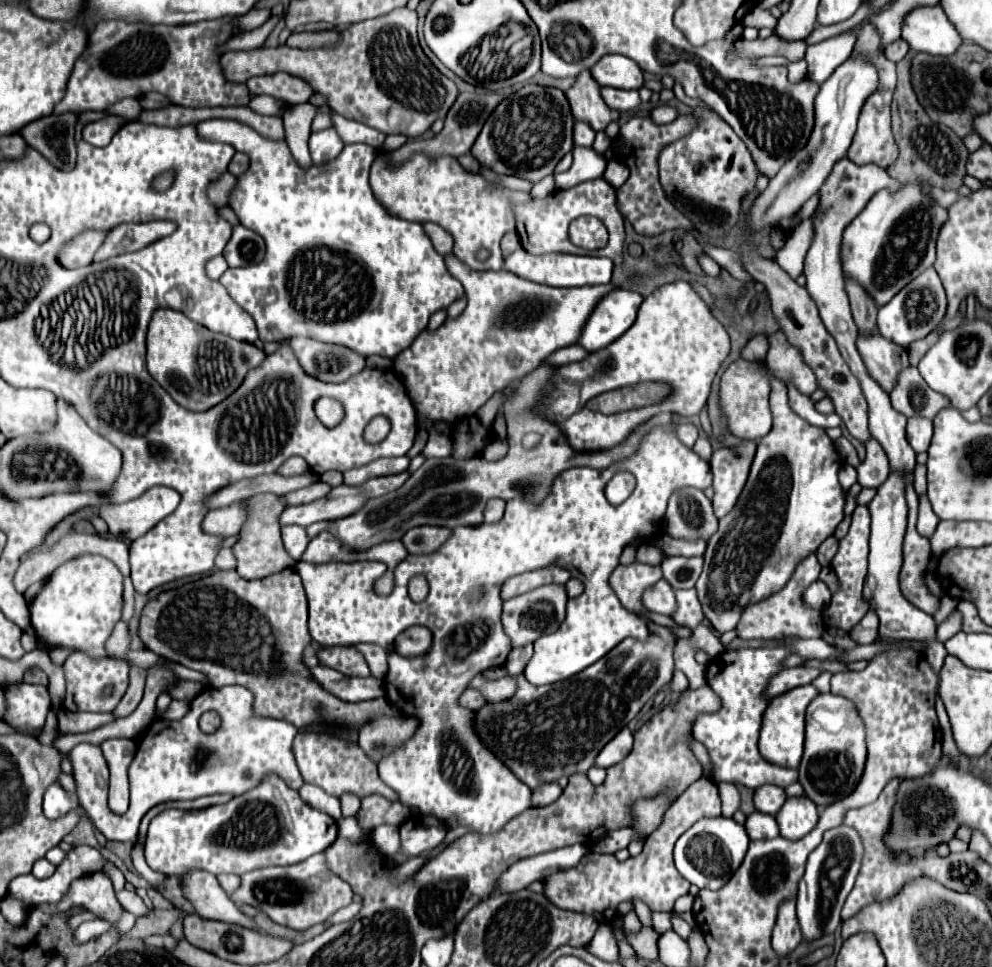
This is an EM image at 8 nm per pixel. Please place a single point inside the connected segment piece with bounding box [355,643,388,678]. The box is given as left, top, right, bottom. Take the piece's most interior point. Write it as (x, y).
(375, 655)

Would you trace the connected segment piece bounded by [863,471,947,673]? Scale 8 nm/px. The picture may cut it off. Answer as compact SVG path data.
M891 471L887 481L877 489L877 495L867 505L871 511L871 551L869 551L869 575L865 581L863 595L871 603L871 609L879 615L879 635L885 639L925 639L929 643L925 651L925 659L931 663L935 673L941 671L947 651L941 643L935 643L935 621L931 615L917 609L909 603L901 589L899 589L899 571L903 563L903 535L907 527L907 501L905 501L905 487L907 487L907 473L905 471Z

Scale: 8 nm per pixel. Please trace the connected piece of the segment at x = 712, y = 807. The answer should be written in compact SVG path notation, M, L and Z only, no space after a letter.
M697 779L687 791L667 809L663 823L647 837L643 851L627 861L617 861L615 855L607 853L587 853L579 867L573 871L559 871L545 881L545 895L561 909L571 909L597 917L599 921L612 923L617 918L617 906L623 901L641 899L651 911L673 911L675 899L689 893L691 883L679 875L673 865L673 845L675 841L699 819L719 817L721 799L717 785L711 779Z

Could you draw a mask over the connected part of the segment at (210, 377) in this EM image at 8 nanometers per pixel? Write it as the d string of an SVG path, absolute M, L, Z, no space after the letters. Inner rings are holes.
M159 309L147 333L147 369L151 377L187 411L207 411L239 389L245 375L263 363L263 351L253 343L213 333L181 311Z

